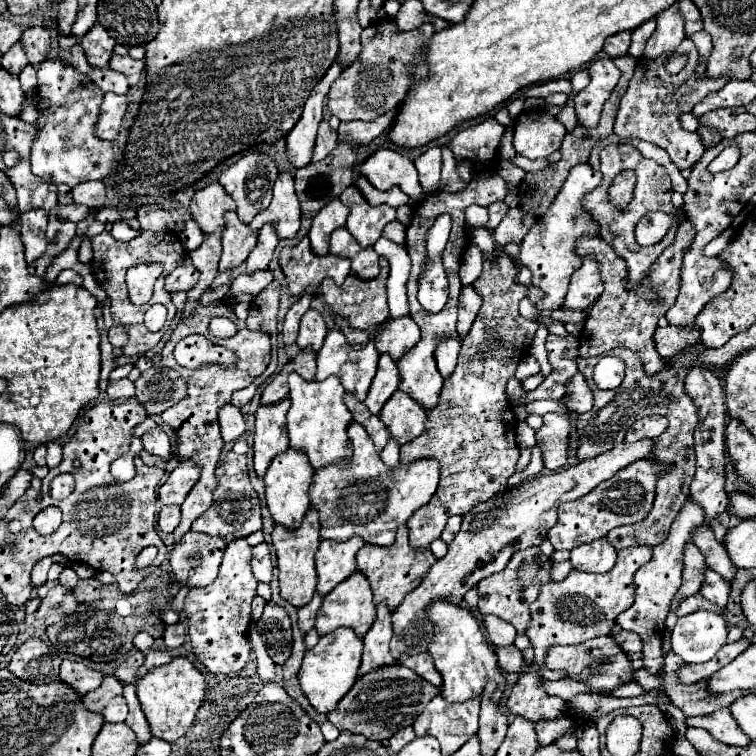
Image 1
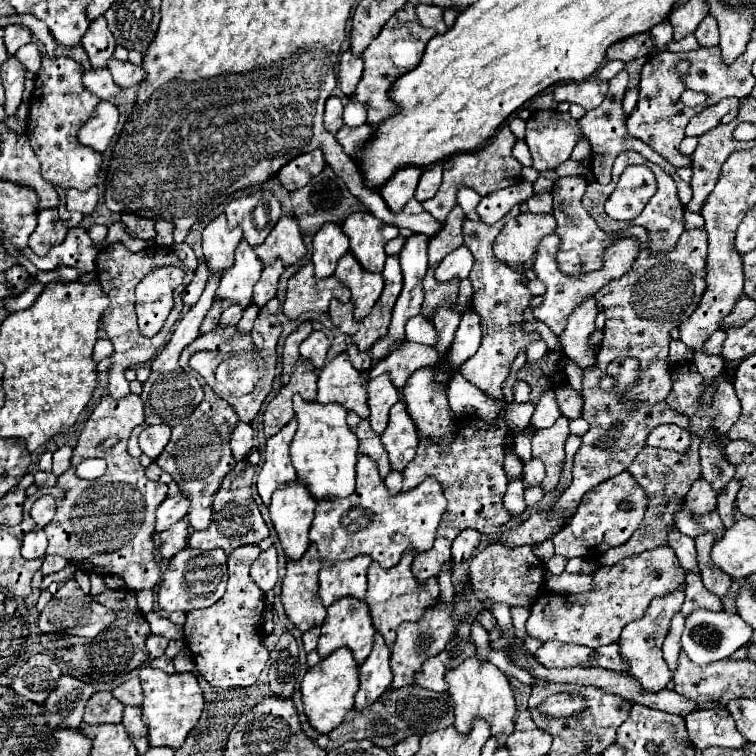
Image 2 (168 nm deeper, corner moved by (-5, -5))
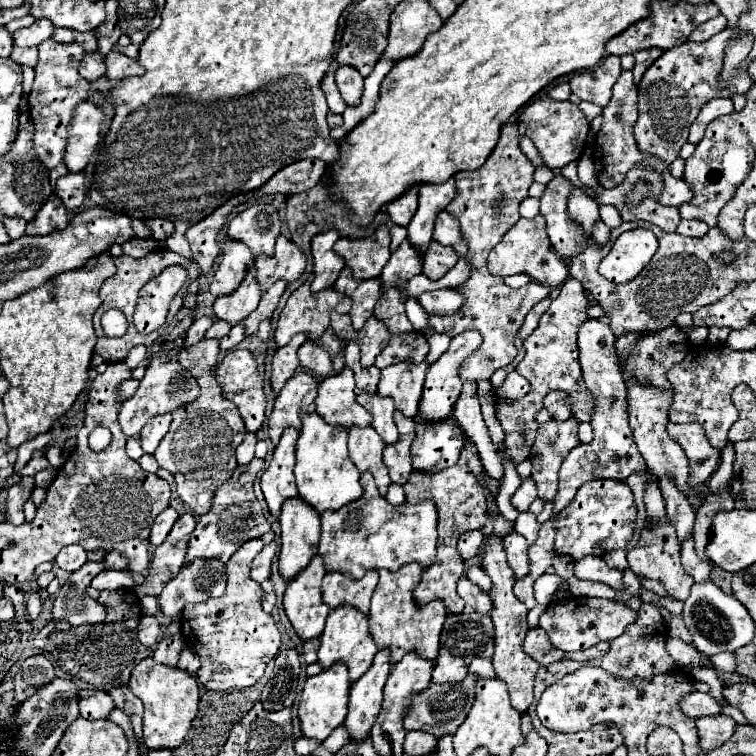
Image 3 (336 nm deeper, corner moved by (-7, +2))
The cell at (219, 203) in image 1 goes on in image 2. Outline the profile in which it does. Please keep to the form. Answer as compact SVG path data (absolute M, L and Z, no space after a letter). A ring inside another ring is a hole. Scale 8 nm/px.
M219 215L215 221L211 221L203 231L203 253L205 261L211 271L217 271L219 275L233 267L235 249L237 243L243 239L241 227L229 229L225 215Z

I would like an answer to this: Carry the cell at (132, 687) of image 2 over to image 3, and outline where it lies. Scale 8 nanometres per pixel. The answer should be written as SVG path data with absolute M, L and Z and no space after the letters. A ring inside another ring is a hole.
M115 686L109 690L109 694L115 700L115 706L119 706L119 710L127 712L131 716L131 724L133 730L141 742L141 718L143 718L143 702L131 692L129 686Z

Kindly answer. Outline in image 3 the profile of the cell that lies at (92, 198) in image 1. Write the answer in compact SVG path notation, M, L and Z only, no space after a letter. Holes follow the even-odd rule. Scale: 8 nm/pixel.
M65 174L57 180L57 196L63 200L63 204L69 210L77 210L87 196L87 186L85 186L85 174Z

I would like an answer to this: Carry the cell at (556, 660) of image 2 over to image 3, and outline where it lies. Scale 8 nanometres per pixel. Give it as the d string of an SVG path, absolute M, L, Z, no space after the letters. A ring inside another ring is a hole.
M543 628L529 630L527 640L523 642L523 650L543 666L557 662L557 660L563 660L563 656L565 656L565 652L561 652L559 648L555 648L549 642L549 636L547 636L547 632L543 632Z

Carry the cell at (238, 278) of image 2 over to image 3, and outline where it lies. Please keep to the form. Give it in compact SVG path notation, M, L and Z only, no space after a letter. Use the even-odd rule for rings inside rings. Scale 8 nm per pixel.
M251 264L247 268L245 278L231 294L217 296L213 310L215 310L217 318L227 320L231 326L235 326L237 322L245 320L257 308L259 298L261 298L261 290L259 290L259 282L255 278L255 264Z

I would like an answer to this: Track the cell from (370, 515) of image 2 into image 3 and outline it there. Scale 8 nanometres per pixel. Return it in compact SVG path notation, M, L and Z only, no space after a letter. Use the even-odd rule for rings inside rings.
M363 488L363 496L353 500L339 510L325 510L321 514L321 540L319 554L323 556L325 570L339 570L345 574L353 574L351 578L363 576L369 568L387 568L399 570L407 562L419 562L421 566L429 566L435 560L437 546L437 506L433 500L421 500L419 504L391 504L385 496L379 494L377 488Z

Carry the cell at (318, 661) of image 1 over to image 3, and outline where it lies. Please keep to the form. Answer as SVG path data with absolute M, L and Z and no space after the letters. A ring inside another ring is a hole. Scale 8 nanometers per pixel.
M335 662L331 668L321 670L319 674L309 676L305 680L305 686L303 686L303 692L301 692L301 702L299 702L299 720L301 720L303 736L325 740L339 724L345 722L349 688L351 688L349 670L341 662Z

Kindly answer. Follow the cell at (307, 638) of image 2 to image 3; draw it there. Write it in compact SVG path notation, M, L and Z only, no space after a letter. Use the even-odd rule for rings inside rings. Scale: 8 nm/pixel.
M319 638L305 640L305 644L303 644L303 656L305 656L307 664L311 664L311 662L317 660L317 650L319 650Z

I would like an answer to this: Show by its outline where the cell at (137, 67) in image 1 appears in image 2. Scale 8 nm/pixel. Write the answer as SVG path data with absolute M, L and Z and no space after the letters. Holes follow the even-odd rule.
M111 59L109 65L107 65L107 69L111 71L113 81L119 87L123 87L123 89L137 85L145 77L143 67L137 67L137 65L131 65L127 61L119 61L119 59Z

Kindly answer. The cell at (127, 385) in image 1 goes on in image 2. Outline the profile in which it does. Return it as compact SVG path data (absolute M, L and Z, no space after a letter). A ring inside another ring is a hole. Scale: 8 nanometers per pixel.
M113 243L105 249L101 249L99 257L97 257L97 279L101 281L103 285L103 291L105 295L111 299L107 311L103 313L101 317L101 327L99 327L99 339L109 339L115 347L115 353L111 357L111 365L109 365L109 380L107 385L108 394L115 399L119 397L125 397L130 394L129 382L125 379L125 369L129 367L139 367L147 361L151 361L157 351L161 351L171 335L171 327L175 325L181 309L183 309L183 301L181 299L175 299L175 307L165 323L165 327L155 335L155 337L143 337L137 329L137 319L135 319L135 287L137 283L149 273L149 271L155 271L157 267L165 267L165 265L175 265L179 267L181 261L179 257L175 255L173 249L169 247L147 247L139 253L131 253L123 243Z

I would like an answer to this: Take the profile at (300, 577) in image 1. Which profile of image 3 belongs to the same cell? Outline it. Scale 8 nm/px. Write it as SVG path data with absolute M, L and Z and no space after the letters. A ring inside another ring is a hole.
M315 554L307 568L287 582L283 608L301 640L319 638L329 614L329 606L321 598L321 578L325 566L321 554Z

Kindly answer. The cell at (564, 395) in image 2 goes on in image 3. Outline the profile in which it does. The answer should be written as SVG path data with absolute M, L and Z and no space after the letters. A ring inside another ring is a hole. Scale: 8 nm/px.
M555 390L551 394L545 396L543 406L549 410L549 414L555 420L567 420L571 418L571 402L569 402L569 394L563 390Z

